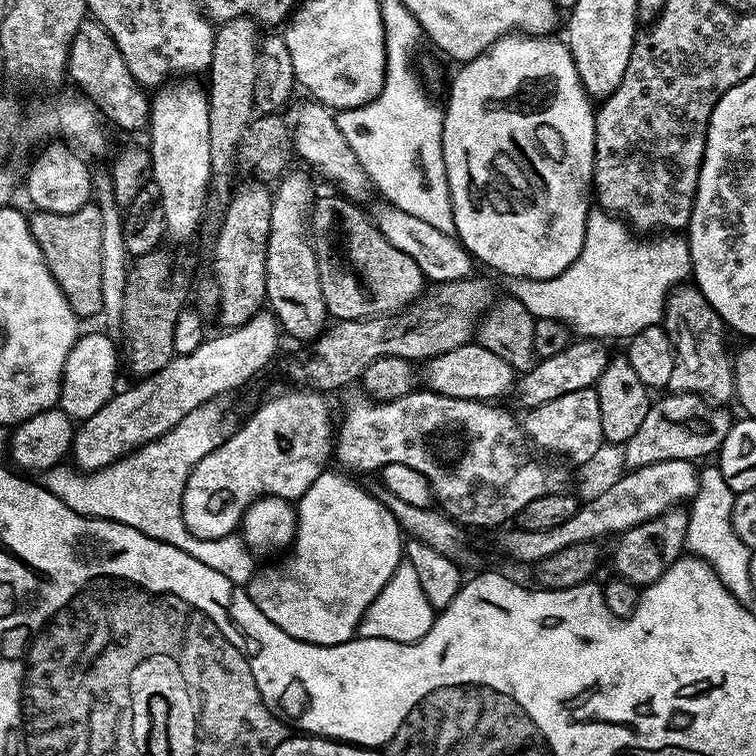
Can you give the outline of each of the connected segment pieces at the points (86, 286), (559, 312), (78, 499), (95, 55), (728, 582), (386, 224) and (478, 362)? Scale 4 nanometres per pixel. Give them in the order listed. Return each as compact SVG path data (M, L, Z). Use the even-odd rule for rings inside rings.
M94 202L82 206L82 210L74 210L74 214L50 214L33 211L28 216L30 234L38 242L38 250L42 250L46 266L50 274L54 274L54 282L66 294L66 302L75 310L77 316L100 316L104 312L102 302L102 215Z
M592 210L582 250L562 274L545 280L512 278L507 284L511 299L522 302L536 320L562 322L580 338L624 342L663 321L668 293L691 274L692 259L683 235L634 238L623 220L603 210Z
M217 398L198 406L198 410L190 410L190 414L186 414L186 418L182 418L182 422L178 422L178 426L174 426L166 434L142 445L122 459L115 460L110 466L98 469L97 472L81 472L64 462L55 464L53 468L43 472L43 486L46 490L50 490L50 494L54 494L54 498L58 498L58 502L66 502L66 506L70 506L70 510L78 514L99 520L113 520L130 526L150 538L178 546L178 550L186 550L190 558L198 558L198 562L206 562L210 570L218 570L218 574L226 574L226 578L230 578L232 584L246 586L252 581L254 553L245 546L243 539L236 534L213 540L198 538L190 534L190 530L186 530L186 522L182 518L182 494L186 490L186 482L194 466L198 466L198 462L206 458L206 454L222 446L222 442L234 431L233 425L230 426L224 421L223 402L223 399Z
M86 18L82 26L78 26L68 51L66 76L81 88L77 89L95 104L109 125L117 124L124 132L147 129L149 93L141 88L134 74L130 74L130 66L126 66L126 58L122 58L118 46L114 46L114 38L110 38L110 34L106 34L106 30L96 20Z
M719 466L701 467L699 473L700 489L692 497L688 512L685 540L687 551L691 555L699 556L715 570L735 600L748 602L754 592L754 585L750 582L750 558L754 552L746 546L746 542L742 542L742 538L738 538L738 534L734 534L732 507L737 493L732 492L730 486L726 486L726 478L722 478Z
M381 203L381 208L374 212L374 223L378 231L390 242L390 246L398 246L402 254L410 254L414 262L424 272L429 281L437 284L466 280L473 275L474 261L472 255L453 233L434 230L422 218L414 218L414 214L406 214L406 210L395 208L393 204Z
M478 342L446 350L446 354L438 354L433 360L423 361L422 364L423 387L429 392L437 392L455 400L499 401L499 396L504 396L507 392L509 395L513 391L517 379L518 373L510 366L510 362L498 358L498 354L486 350L486 346Z

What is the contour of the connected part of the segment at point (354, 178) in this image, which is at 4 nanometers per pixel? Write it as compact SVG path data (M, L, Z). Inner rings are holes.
M305 99L305 104L300 104L296 108L296 124L291 125L294 152L297 157L301 156L312 167L317 168L324 176L336 180L336 184L345 197L353 201L363 201L363 196L370 192L370 181L366 170L358 162L354 150L350 150L350 142L342 138L342 130L338 130L333 109L324 107L323 104L316 103L315 100Z

